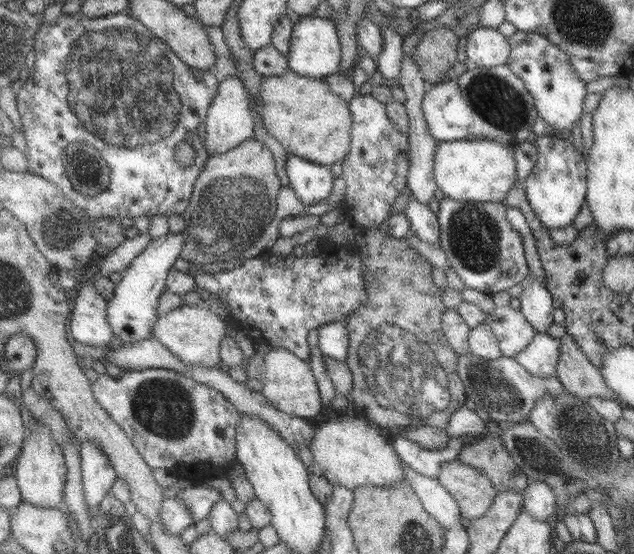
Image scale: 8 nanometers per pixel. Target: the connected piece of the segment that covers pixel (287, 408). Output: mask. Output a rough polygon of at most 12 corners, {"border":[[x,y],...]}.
{"border":[[284,347],[264,354],[261,392],[280,410],[324,407],[309,361]]}

